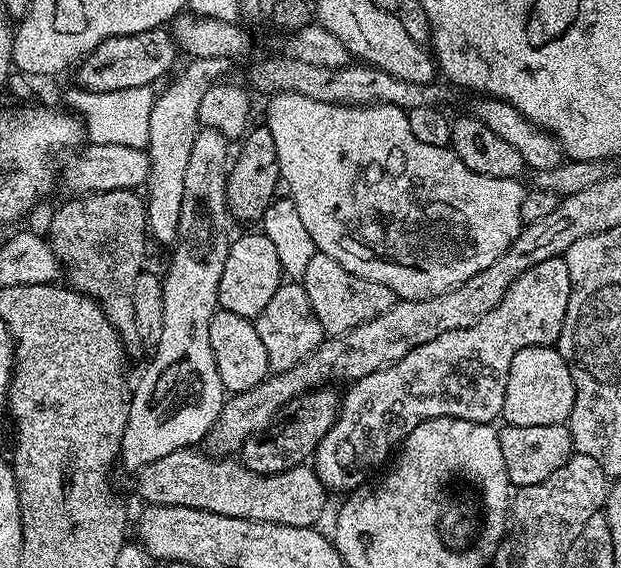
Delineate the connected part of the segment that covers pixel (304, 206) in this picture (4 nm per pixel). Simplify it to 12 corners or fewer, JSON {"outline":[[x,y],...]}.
{"outline":[[284,90],[281,181],[317,253],[399,299],[504,256],[518,178],[392,104]]}

